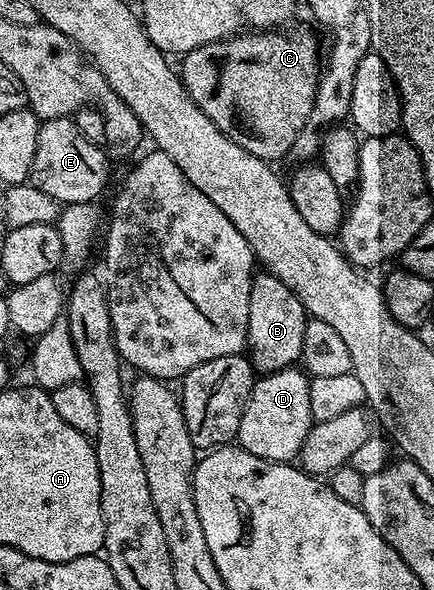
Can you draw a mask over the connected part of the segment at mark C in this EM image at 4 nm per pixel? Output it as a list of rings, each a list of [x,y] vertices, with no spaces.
[[[240,32],[234,38],[220,42],[207,42],[201,48],[193,48],[182,55],[183,87],[193,96],[193,104],[233,140],[241,144],[245,152],[257,156],[263,162],[278,163],[278,158],[287,158],[293,140],[307,127],[309,116],[315,110],[315,97],[321,69],[319,46],[311,34],[283,34],[287,32]]]

